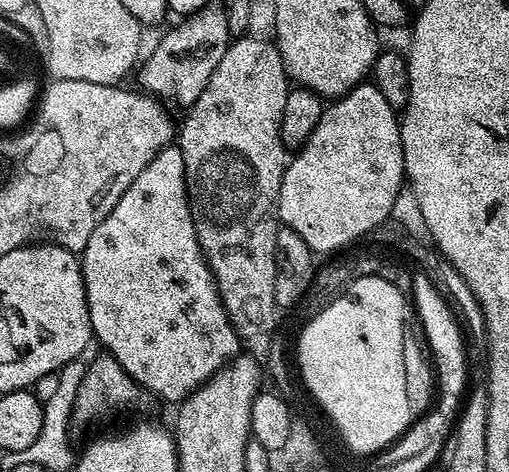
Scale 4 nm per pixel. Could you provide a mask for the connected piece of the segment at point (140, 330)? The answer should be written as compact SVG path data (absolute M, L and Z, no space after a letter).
M169 145L162 148L152 158L150 165L146 165L146 169L142 169L142 173L138 173L138 177L134 177L130 189L126 189L126 193L122 193L122 197L118 197L118 205L114 205L114 209L110 209L110 213L100 222L98 229L94 229L86 249L82 253L82 270L84 272L84 292L95 342L97 344L100 342L104 346L101 348L107 354L113 355L118 361L118 365L122 365L122 369L126 369L126 373L135 383L140 384L145 392L153 391L158 398L165 399L166 402L173 403L173 405L179 404L195 393L215 371L222 370L231 359L241 354L241 336L237 335L231 321L228 320L228 314L216 288L216 279L208 268L203 253L200 252L198 237L194 233L194 221L188 208L188 194L186 193L186 165L182 165L182 153L179 146Z

